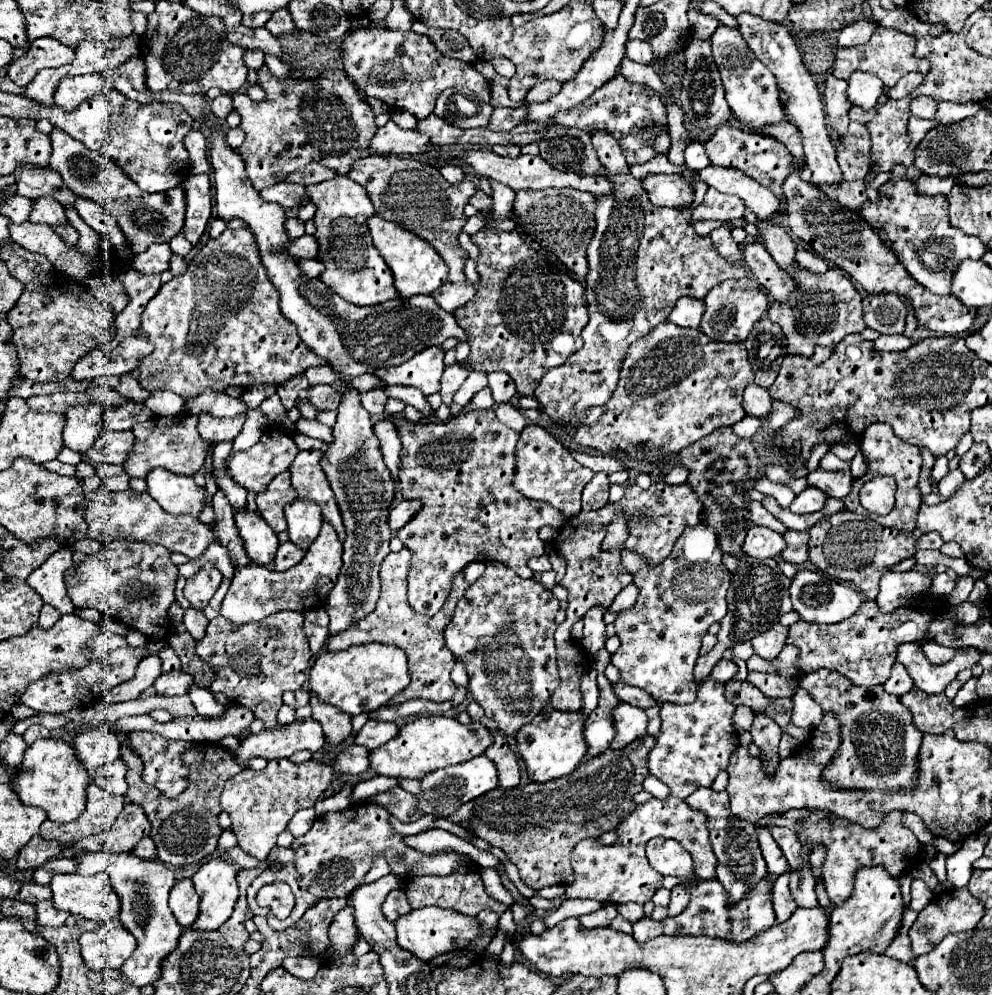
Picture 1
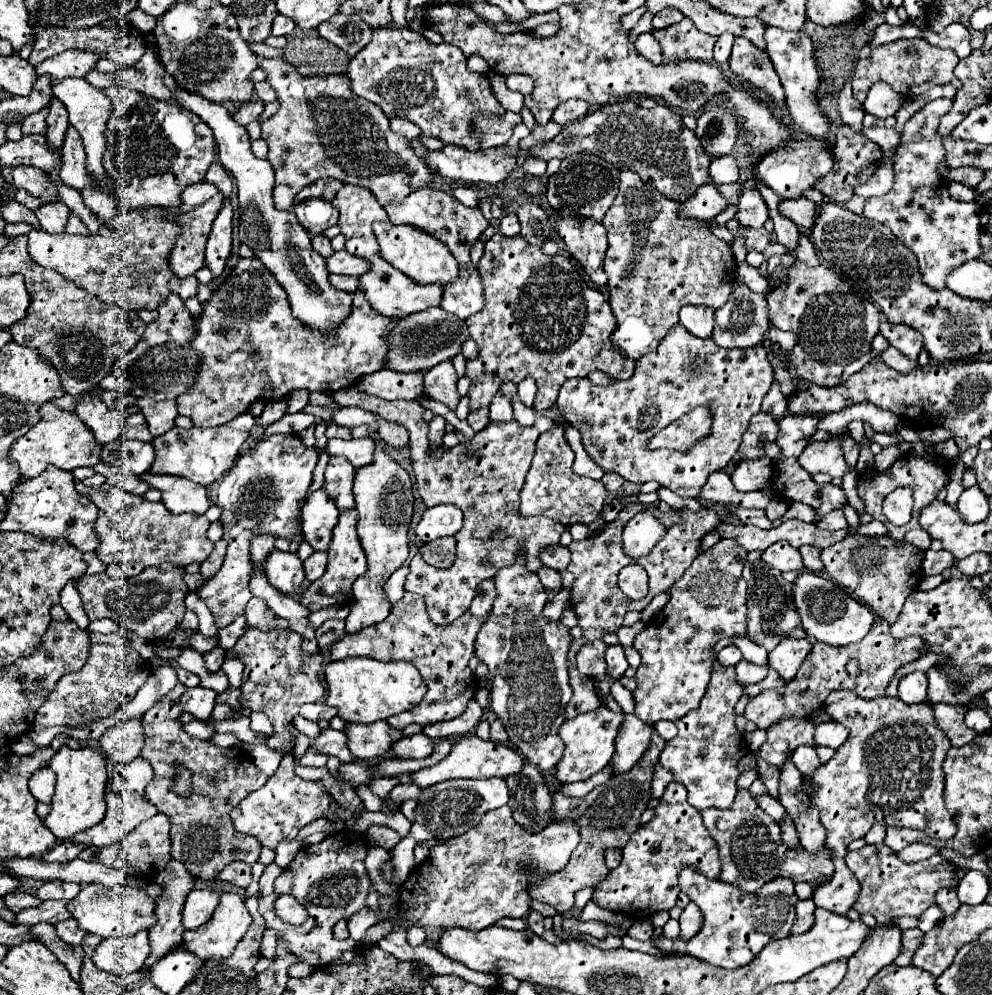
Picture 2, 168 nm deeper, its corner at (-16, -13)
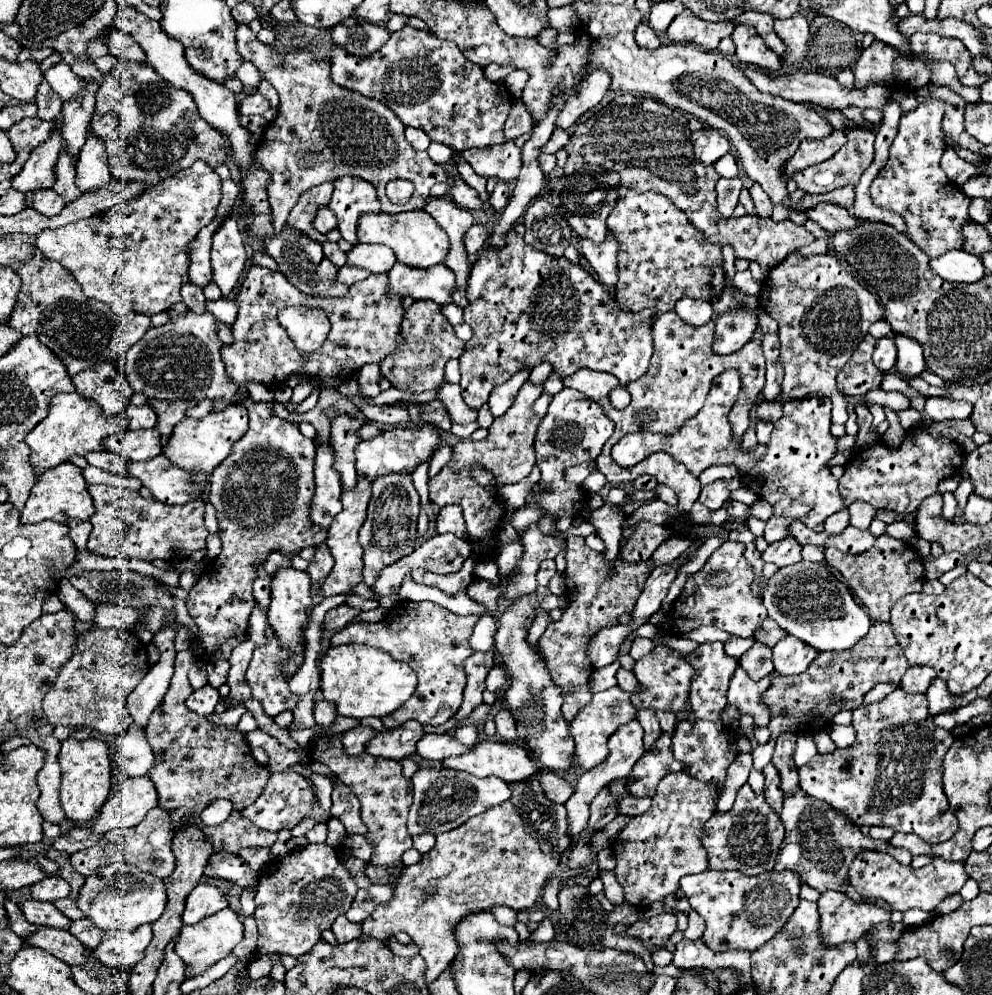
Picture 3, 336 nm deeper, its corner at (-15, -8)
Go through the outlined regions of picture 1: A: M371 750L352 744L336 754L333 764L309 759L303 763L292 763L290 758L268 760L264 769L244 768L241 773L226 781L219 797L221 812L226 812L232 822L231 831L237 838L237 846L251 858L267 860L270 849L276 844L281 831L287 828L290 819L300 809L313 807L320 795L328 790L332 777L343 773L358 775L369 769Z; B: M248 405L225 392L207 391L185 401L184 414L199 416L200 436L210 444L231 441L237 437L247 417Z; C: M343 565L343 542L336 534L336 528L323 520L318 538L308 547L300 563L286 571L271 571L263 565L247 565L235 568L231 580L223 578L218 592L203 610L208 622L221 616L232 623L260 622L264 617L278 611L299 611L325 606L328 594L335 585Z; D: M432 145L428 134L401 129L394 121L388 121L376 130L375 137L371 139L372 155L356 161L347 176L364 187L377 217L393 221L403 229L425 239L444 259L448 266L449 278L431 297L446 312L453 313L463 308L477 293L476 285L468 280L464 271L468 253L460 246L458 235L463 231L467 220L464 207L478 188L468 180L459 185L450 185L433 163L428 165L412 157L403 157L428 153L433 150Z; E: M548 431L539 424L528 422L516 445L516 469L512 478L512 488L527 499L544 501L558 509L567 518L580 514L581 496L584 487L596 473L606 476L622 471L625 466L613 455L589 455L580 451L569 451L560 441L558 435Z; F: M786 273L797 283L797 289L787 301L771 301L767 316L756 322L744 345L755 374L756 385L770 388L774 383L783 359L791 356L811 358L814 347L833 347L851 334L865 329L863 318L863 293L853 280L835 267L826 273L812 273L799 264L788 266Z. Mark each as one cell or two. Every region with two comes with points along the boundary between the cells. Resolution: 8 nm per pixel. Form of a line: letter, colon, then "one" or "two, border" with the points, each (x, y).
A: one
B: two, border (246, 414), (217, 417), (207, 412), (201, 412), (198, 415)
C: two, border (231, 580), (221, 601), (219, 611), (221, 615)
D: two, border (372, 155), (397, 154), (402, 156)
E: two, border (570, 451), (581, 464), (594, 474)
F: two, border (766, 318), (779, 326), (784, 336), (784, 350), (788, 356)

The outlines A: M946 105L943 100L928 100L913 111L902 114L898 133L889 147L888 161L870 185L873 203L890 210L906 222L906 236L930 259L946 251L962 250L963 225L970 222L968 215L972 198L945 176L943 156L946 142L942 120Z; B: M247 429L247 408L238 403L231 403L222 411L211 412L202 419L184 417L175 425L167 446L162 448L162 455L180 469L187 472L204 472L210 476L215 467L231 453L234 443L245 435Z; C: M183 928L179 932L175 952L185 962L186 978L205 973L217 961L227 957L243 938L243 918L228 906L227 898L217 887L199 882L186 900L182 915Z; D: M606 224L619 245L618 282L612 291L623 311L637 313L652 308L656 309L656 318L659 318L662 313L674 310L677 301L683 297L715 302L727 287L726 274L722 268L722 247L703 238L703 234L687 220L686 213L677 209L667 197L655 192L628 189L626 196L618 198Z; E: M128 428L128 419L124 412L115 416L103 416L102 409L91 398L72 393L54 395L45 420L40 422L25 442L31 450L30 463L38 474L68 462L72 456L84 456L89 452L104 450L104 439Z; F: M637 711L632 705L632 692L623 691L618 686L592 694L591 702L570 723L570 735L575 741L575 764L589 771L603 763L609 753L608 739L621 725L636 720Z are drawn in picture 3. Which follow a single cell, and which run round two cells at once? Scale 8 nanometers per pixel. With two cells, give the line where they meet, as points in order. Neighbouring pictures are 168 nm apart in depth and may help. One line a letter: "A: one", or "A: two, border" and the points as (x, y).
A: one
B: one
C: two, border (228, 906), (206, 916), (199, 922), (184, 924)
D: one
E: one
F: one

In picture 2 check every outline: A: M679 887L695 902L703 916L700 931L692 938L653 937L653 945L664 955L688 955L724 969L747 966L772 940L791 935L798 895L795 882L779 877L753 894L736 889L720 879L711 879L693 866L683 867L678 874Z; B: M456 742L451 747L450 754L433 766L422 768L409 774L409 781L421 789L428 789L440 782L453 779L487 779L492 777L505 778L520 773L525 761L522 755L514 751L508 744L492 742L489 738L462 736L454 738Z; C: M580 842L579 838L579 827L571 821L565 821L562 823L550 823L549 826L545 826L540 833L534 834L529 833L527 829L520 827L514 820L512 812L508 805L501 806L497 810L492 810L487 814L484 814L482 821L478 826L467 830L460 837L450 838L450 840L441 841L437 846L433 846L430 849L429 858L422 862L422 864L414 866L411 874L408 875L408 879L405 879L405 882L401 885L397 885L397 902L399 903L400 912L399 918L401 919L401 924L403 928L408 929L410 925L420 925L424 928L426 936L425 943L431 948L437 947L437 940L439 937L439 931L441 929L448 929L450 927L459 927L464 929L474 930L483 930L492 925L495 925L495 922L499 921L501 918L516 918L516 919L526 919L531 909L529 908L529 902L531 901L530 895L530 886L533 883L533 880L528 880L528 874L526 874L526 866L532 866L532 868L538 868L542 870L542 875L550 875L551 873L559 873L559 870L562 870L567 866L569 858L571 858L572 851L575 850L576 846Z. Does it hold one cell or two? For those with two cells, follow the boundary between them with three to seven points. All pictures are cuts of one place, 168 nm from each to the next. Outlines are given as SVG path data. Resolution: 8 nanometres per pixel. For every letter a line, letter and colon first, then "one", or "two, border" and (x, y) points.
A: one
B: one
C: one

